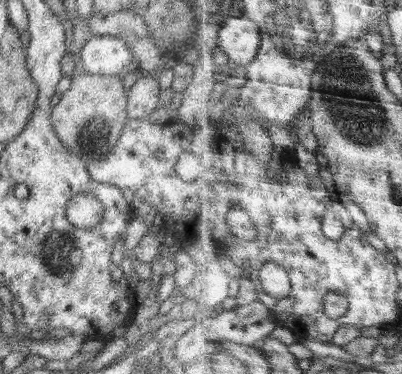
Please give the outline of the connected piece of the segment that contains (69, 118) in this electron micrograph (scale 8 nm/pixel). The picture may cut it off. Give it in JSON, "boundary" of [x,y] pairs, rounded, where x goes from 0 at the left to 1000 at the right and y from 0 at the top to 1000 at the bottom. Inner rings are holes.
{"boundary":[[[204,195],[177,206],[154,265],[127,291],[124,324],[154,388],[206,433],[251,433],[281,404],[318,324],[316,241],[299,203]]]}

